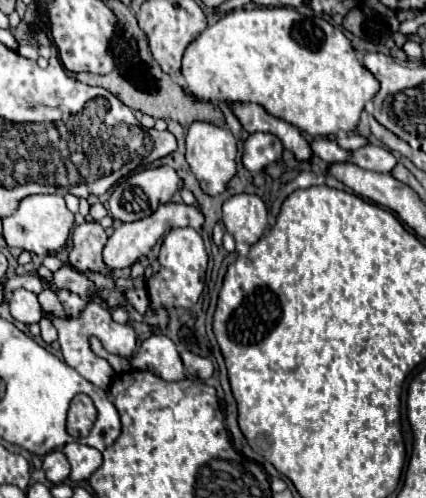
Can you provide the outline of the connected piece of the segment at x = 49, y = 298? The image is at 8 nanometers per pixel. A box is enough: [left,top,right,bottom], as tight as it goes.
[39,290,67,318]

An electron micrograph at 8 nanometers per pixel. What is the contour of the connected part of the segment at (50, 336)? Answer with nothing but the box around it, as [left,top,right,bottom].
[39,316,57,344]

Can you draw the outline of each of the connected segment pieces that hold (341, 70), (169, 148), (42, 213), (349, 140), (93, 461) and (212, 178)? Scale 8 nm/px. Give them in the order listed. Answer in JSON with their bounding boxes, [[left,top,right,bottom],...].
[[183,8,379,136],[143,128,177,166],[3,194,75,256],[335,132,367,150],[63,444,103,482],[187,122,237,194]]

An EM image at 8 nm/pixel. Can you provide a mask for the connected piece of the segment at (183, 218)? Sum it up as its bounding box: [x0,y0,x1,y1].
[103,204,203,270]

